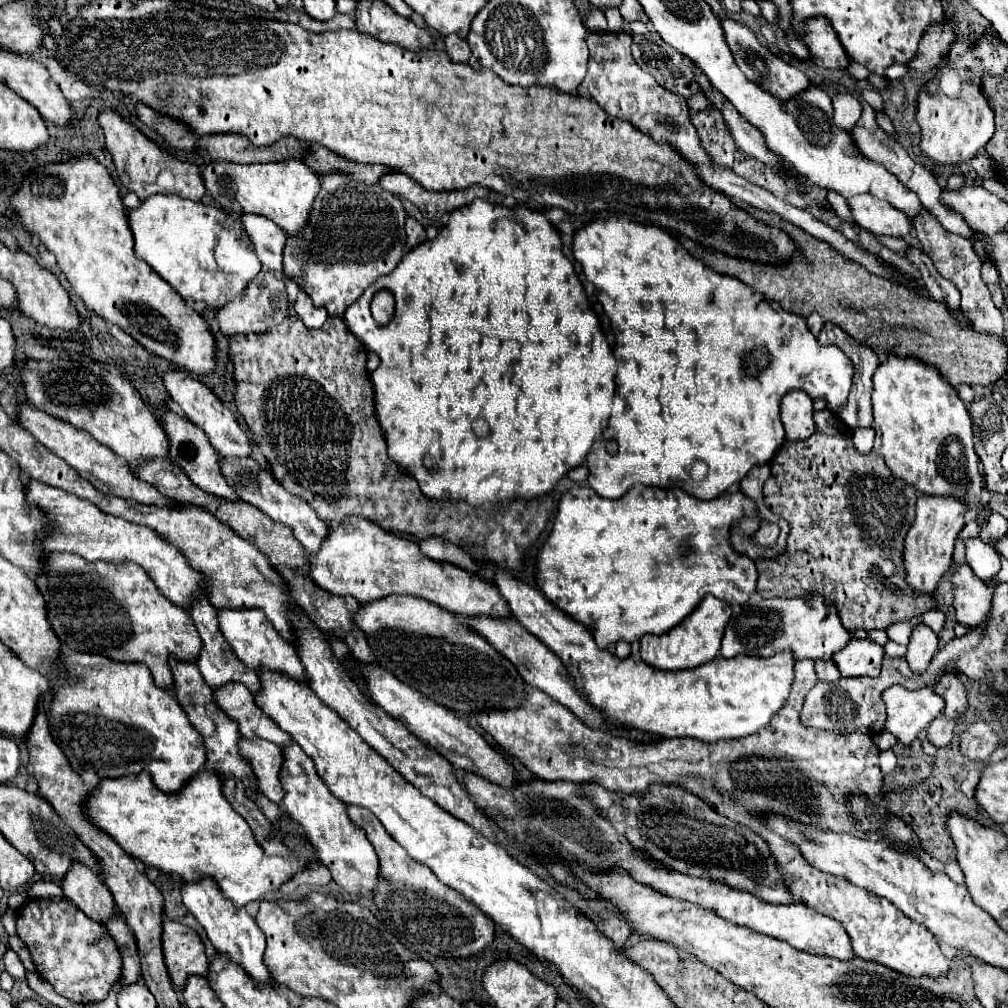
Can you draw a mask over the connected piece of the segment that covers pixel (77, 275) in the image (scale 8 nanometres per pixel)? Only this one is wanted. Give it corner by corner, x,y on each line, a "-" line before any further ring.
83,157
39,167
39,179
31,173
11,203
21,215
23,227
37,233
57,257
67,281
91,311
119,325
147,351
167,359
177,369
195,375
215,373
217,341
209,323
145,261
135,257
119,187
99,161

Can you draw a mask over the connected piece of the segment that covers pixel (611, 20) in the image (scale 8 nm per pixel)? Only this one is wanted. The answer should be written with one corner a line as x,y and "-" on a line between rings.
609,9
609,11
605,11
605,17
607,17
607,23
609,23
609,29
611,29
611,31
623,31
623,27
621,27
623,17
621,17
619,9

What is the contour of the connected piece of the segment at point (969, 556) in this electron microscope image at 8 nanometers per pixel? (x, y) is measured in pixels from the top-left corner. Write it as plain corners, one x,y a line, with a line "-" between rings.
965,541
965,559
967,559
967,565
973,569
973,573
979,575
981,579
991,579
1001,569
999,555
991,547
987,551
985,543
975,545
975,543

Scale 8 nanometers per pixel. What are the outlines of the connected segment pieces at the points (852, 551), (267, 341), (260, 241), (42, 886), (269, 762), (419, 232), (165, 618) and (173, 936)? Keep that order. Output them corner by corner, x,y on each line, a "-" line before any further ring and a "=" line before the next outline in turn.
829,409
815,413
815,433
805,441
787,441
771,461
771,479
765,483
767,507
783,517
791,533
787,537
787,553
775,559
757,559
757,591
763,599
771,597
809,597
811,591
821,593
835,603
841,623
855,631
859,627
887,629
901,621
901,615
919,615
937,609
935,593
913,591
905,581
903,549
907,531
915,519
917,491
903,479
893,477
881,455
859,453
853,445
853,431
=
287,317
279,327
275,327
271,333
267,335
235,335
231,339
231,361
233,361
233,367
235,367
235,379
237,379
237,391
235,391
235,403
237,403
237,409
239,413
245,417
247,421
247,427
253,431
253,443
261,449
261,453
265,455
265,459
269,461
271,469
273,469
273,475
275,479
293,495
305,499
315,511
317,515
323,519
323,521
329,521
331,527
337,527
337,523
341,523
341,519
349,517
349,515
361,515
373,523
377,523
379,527
383,527
385,531
391,531
391,533
405,533
405,535
413,535
415,539
427,539
429,535
437,535
437,537
443,537
447,539
449,543
453,543
455,547
461,547
465,549
471,557
471,547
467,545
477,545
483,549
485,553
485,561
479,563
475,559
475,563
479,567
497,567
497,569
509,569
509,571
521,571
523,569
523,563
525,563
525,553
527,549
535,543
535,539
541,535
541,531
545,529
547,521
549,521
549,513
553,509
553,499
549,495
545,495
543,499
533,499
533,501
523,501
523,499
513,499
505,509
493,509
493,511
487,511
485,507
471,507
467,501
453,501
453,499
429,499
421,493
417,481
409,475
409,473
403,473
401,467
387,455
387,441
385,441
385,435
383,435
383,429
377,421
377,413
375,413
375,403
373,403
373,383
371,383
371,375
367,371
367,349
365,345
351,333
347,331
347,325
341,317
329,317
321,329
309,329
303,325
303,321
299,317
=
243,215
241,221
243,221
247,235
251,237
255,245
255,251
261,263
273,269
275,273
281,273
283,271
283,249
287,241
285,231
261,215
=
37,881
37,883
31,885
29,895
31,895
33,899
53,899
53,897
61,897
63,891
61,891
61,887
59,887
57,883
53,883
53,881
=
243,739
241,741
241,755
253,767
253,773
259,779
261,793
269,797
273,803
281,803
285,791
279,781
279,771
283,765
283,751
281,747
265,741
265,739
=
409,217
407,219
407,249
413,249
413,247
421,245
425,239
427,239
425,229
413,217
=
51,553
45,575
37,577
37,587
45,595
51,627
65,647
99,653
113,661
145,663
157,687
165,691
173,689
169,659
195,661
203,647
189,613
169,603
137,563
111,567
89,563
73,553
=
167,921
163,923
163,953
175,987
185,987
191,975
207,975
209,959
203,939
187,925

